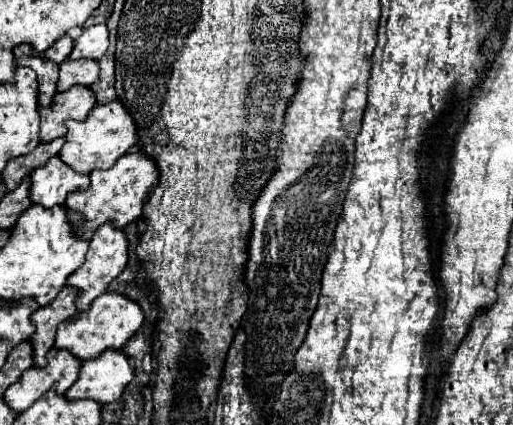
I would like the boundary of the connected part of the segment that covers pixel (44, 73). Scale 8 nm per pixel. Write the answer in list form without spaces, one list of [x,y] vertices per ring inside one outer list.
[[[31,55],[31,57],[19,57],[17,65],[31,67],[37,73],[37,83],[39,83],[39,99],[37,103],[41,107],[49,107],[51,97],[57,93],[57,79],[59,79],[59,65],[41,57],[41,55]]]

